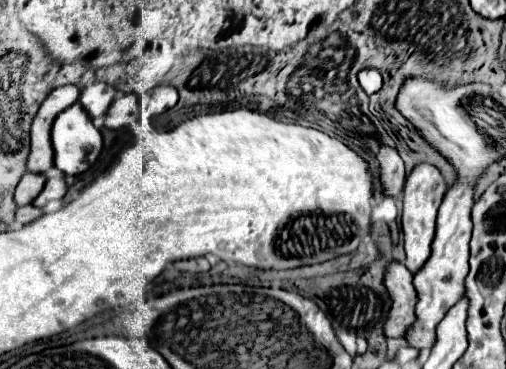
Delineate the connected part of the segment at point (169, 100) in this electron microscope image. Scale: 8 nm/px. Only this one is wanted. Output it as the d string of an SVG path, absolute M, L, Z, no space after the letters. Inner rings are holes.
M160 84L156 88L150 90L150 96L148 96L148 104L146 104L146 110L156 116L160 112L164 112L166 108L172 108L174 104L178 102L178 92L174 86L168 86L168 84Z

